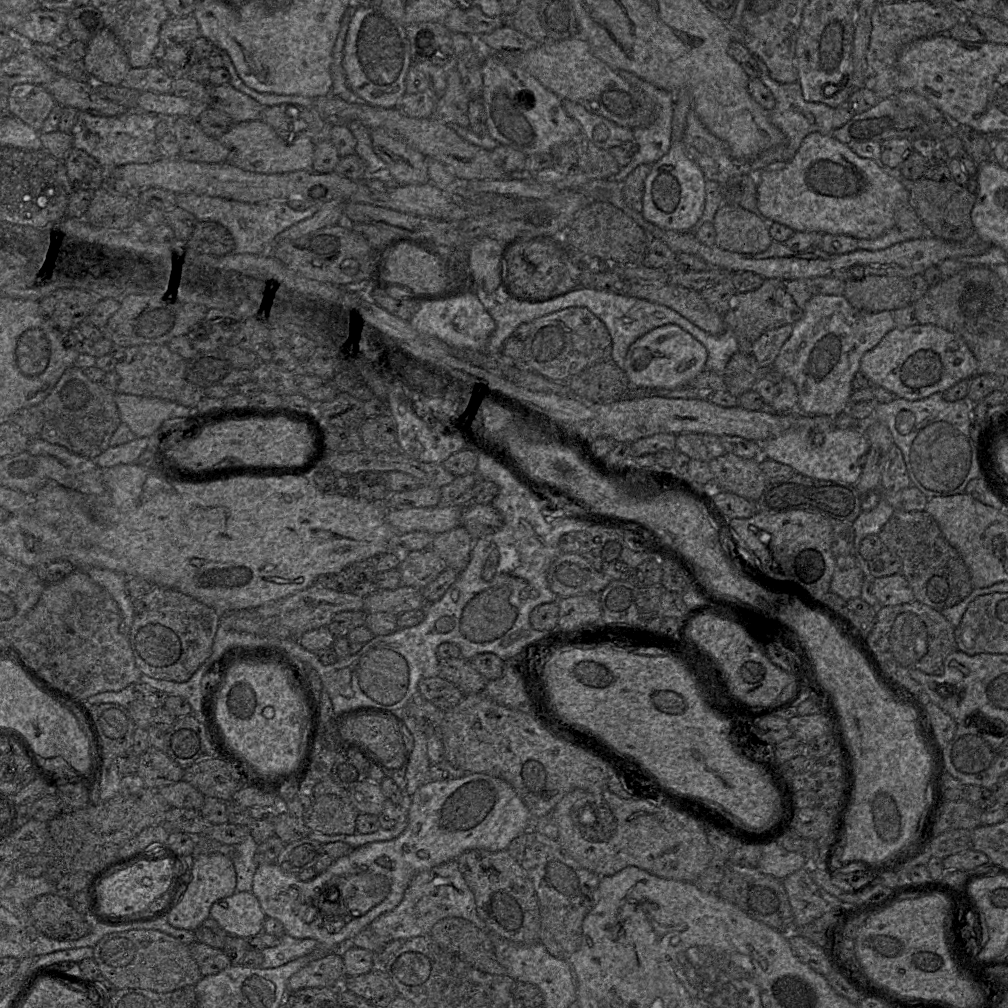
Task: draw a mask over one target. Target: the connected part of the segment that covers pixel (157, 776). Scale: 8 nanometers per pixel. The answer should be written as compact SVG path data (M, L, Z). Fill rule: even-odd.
M150 747L139 757L137 774L147 788L160 789L183 780L184 770L167 753Z

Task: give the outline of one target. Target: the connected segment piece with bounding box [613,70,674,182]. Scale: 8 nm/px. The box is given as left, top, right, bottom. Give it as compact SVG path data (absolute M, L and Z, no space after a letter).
M615 70L624 80L635 88L641 90L644 95L651 101L654 108L654 119L645 127L637 127L633 129L633 141L637 144L638 149L632 155L630 162L621 167L619 172L613 177L617 182L623 182L625 178L639 165L649 164L652 165L660 158L662 158L671 148L672 145L672 116L674 113L673 107L673 93L658 88L635 74L625 70Z

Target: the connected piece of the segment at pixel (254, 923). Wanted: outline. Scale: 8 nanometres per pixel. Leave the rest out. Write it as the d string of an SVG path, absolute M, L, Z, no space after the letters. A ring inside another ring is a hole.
M235 892L216 901L210 910L210 917L229 936L250 939L262 935L266 915L257 897L250 892Z

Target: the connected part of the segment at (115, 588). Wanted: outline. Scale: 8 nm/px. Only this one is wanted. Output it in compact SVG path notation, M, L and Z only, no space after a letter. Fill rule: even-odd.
M98 567L82 570L84 570L94 582L107 590L115 600L122 615L120 631L125 635L129 635L134 621L134 600L131 599L127 591L128 577L118 572Z

